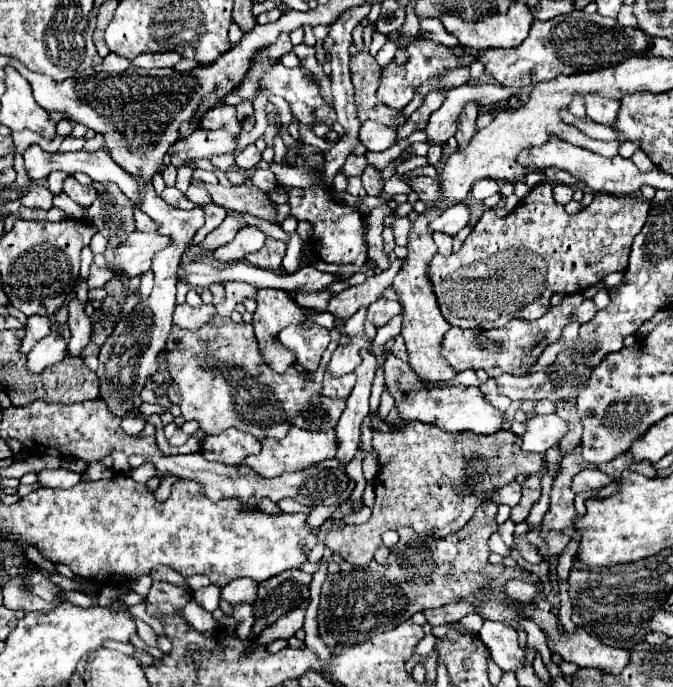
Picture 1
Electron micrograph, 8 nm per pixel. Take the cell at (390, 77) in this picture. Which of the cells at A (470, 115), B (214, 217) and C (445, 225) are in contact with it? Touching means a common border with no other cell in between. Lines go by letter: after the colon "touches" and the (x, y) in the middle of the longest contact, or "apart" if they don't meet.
A: apart
B: apart
C: apart

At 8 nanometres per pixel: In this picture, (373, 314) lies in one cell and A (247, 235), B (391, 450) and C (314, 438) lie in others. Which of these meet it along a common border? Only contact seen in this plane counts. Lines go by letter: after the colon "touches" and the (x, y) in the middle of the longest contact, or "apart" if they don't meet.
A: apart
B: apart
C: apart

